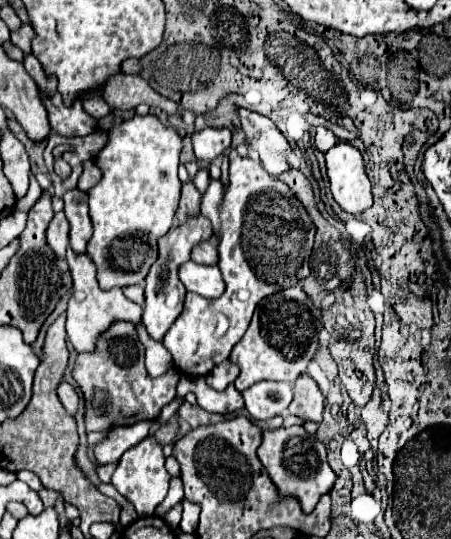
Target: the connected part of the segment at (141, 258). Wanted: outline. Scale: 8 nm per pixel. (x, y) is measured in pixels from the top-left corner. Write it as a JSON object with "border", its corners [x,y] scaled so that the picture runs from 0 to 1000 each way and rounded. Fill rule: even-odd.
{"border":[[[297,215],[239,245],[235,271],[213,289],[213,308],[226,315],[226,334],[195,356],[200,367],[200,404],[208,434],[195,449],[195,475],[213,490],[217,523],[226,538],[279,534],[293,527],[319,527],[319,516],[350,479],[350,442],[368,438],[386,419],[386,401],[399,371],[399,334],[395,334],[395,286],[404,278],[404,260],[390,241],[368,237],[346,215]]]}

